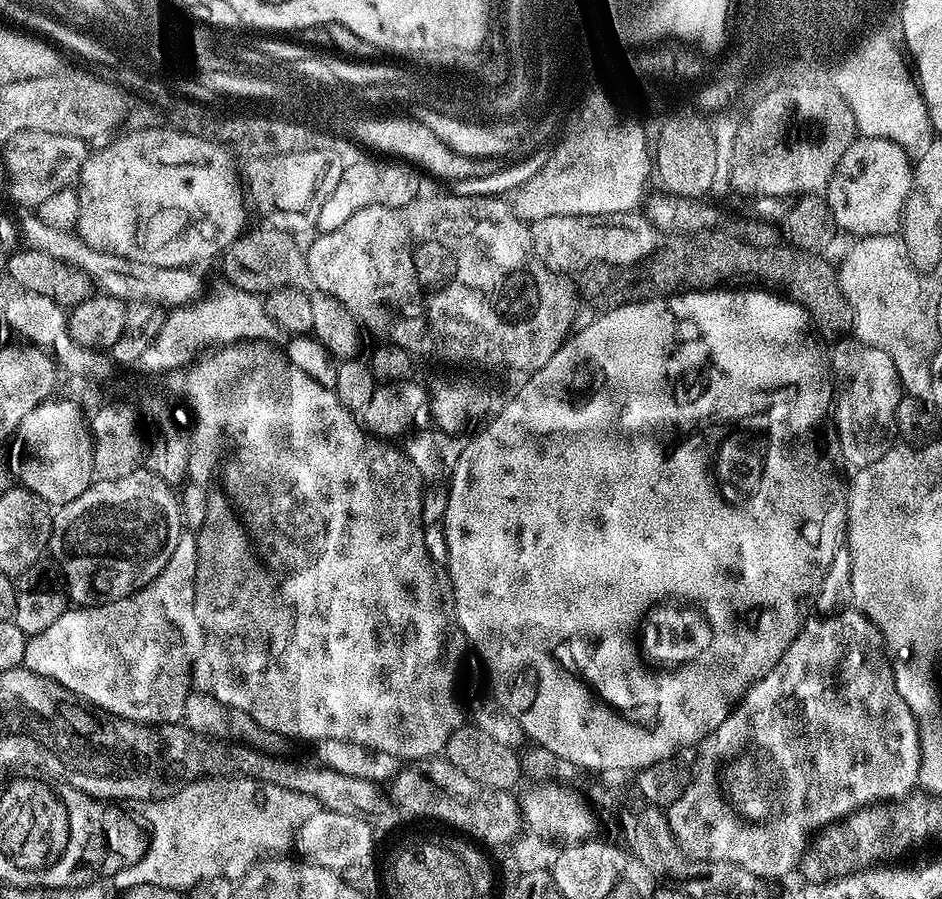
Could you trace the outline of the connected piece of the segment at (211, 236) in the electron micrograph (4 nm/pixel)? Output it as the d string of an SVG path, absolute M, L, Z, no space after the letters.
M167 126L160 129L138 129L128 130L125 136L117 135L113 144L108 144L105 148L93 151L80 167L78 177L78 197L80 205L74 223L75 231L79 237L89 244L94 250L109 252L112 255L120 255L122 258L133 260L134 262L150 263L152 266L187 268L196 266L203 256L208 256L212 252L212 243L220 236L220 231L227 224L236 224L244 216L244 204L246 208L246 196L242 191L242 180L238 175L238 168L232 165L233 157L228 149L202 138L194 138L185 132L177 132L175 128Z

